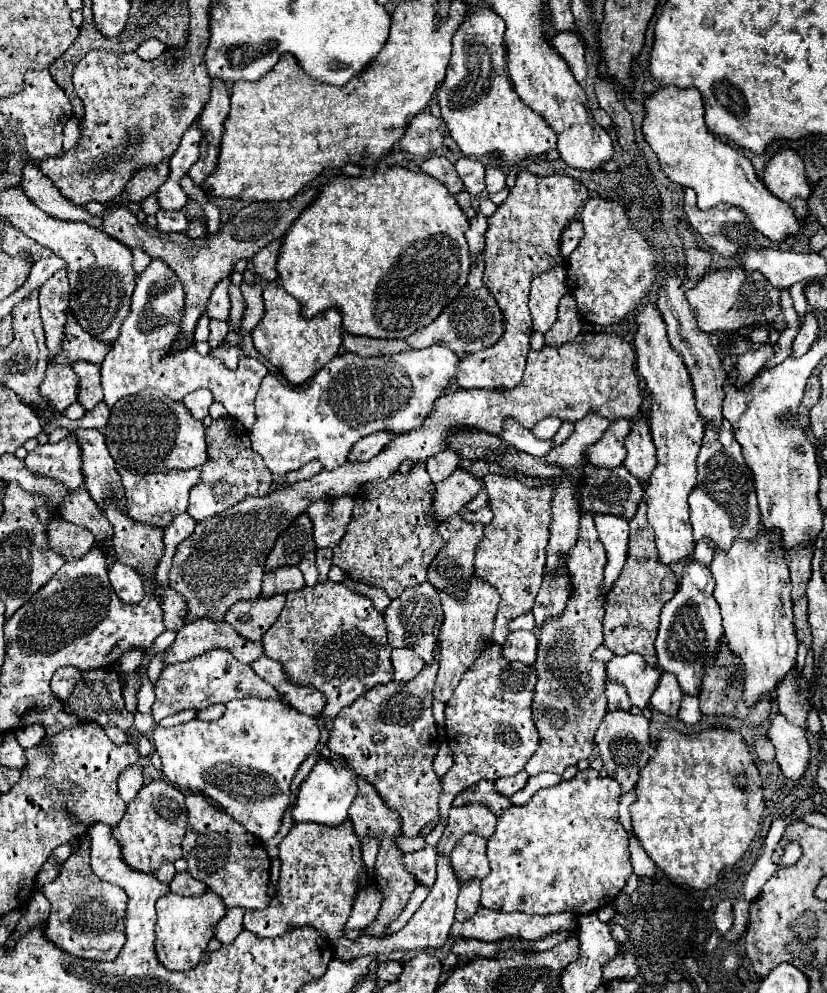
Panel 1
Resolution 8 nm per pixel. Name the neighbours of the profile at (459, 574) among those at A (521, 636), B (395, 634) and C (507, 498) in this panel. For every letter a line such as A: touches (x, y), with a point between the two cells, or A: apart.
A: apart
B: touches (433, 585)
C: touches (474, 548)

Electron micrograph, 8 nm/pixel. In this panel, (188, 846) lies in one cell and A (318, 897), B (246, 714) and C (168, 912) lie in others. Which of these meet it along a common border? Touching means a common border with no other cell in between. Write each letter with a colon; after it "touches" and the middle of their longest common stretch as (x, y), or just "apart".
A: touches (260, 909)
B: touches (242, 825)
C: touches (218, 895)

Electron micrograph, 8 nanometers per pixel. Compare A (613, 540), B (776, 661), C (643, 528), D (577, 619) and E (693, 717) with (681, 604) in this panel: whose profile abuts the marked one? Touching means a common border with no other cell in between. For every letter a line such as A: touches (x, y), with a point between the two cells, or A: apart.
A: apart
B: touches (717, 603)
C: touches (659, 624)
D: apart
E: touches (690, 695)

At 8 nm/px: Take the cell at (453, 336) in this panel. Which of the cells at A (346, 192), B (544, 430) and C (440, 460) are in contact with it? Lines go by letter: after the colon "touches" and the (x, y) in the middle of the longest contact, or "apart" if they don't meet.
A: touches (445, 306)
B: apart
C: apart

